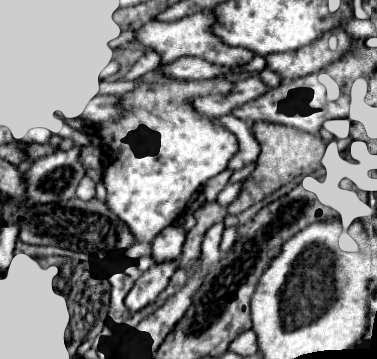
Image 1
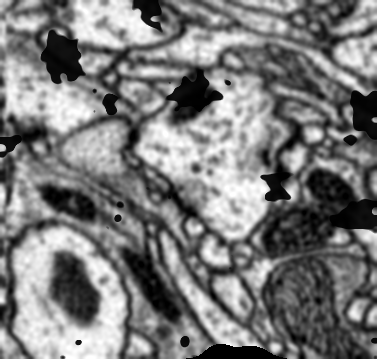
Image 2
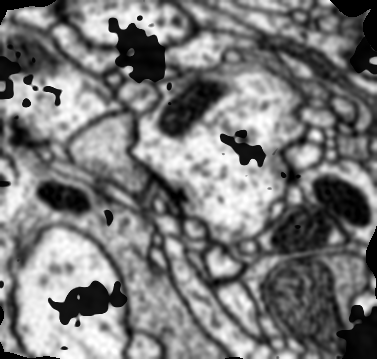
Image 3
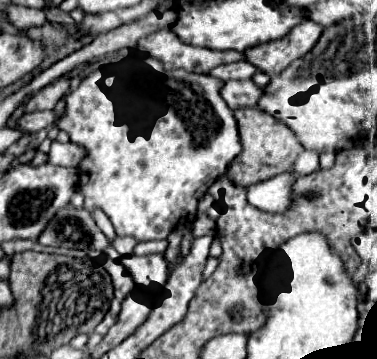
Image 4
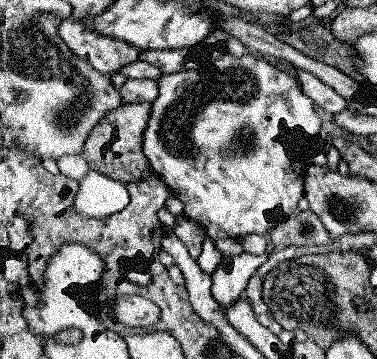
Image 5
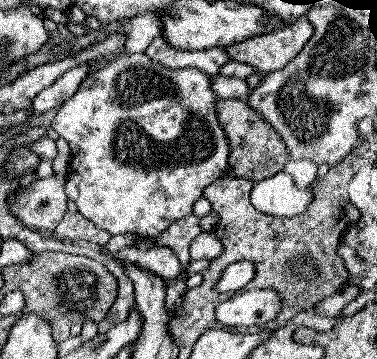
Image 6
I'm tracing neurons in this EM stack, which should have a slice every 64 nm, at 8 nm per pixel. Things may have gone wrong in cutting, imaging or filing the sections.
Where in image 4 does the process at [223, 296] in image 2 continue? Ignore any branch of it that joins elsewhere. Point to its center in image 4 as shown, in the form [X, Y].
[136, 310]

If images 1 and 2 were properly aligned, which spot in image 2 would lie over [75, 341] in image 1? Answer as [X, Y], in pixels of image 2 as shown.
[301, 341]

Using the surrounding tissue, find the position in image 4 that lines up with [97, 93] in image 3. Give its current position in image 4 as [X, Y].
[279, 93]

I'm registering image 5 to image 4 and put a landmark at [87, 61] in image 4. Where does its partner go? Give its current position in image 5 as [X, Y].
[289, 61]

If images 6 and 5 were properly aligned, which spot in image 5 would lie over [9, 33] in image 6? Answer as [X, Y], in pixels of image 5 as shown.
[367, 33]

